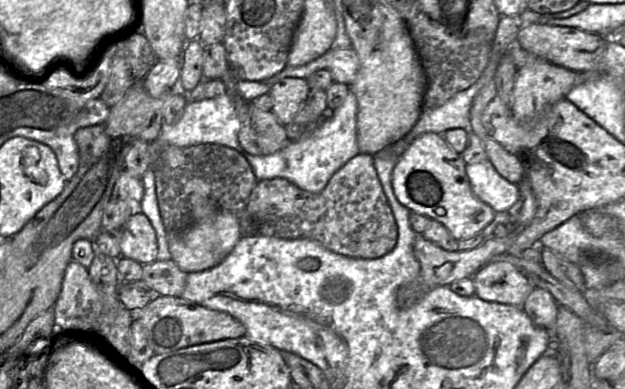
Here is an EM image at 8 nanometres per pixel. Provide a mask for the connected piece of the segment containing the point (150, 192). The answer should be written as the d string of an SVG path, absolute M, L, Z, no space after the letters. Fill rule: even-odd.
M148 169L143 175L142 184L144 187L144 195L140 202L140 211L148 217L156 232L158 243L157 260L171 260L172 256L168 247L167 232L160 216L156 197L155 177L151 169Z

